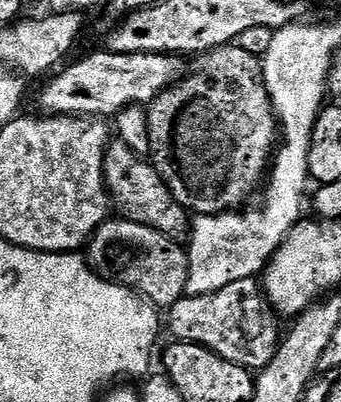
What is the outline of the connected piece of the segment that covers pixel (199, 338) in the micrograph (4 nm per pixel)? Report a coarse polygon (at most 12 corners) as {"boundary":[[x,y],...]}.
{"boundary":[[254,278],[184,294],[171,339],[261,369],[281,327]]}

